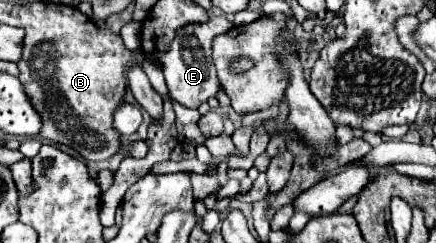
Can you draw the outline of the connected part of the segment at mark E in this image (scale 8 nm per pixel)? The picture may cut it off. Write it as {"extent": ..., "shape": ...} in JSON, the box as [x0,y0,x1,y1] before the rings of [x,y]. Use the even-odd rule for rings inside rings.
{"extent":[162,16,232,108],"shape":[[[218,16],[218,18],[210,18],[202,26],[184,26],[184,30],[180,30],[180,34],[176,36],[176,42],[172,42],[162,62],[164,78],[172,100],[182,104],[184,108],[198,108],[202,102],[216,96],[216,92],[220,90],[220,82],[210,56],[212,40],[218,34],[226,34],[230,28],[232,28],[232,22],[228,22],[224,16]]]}

